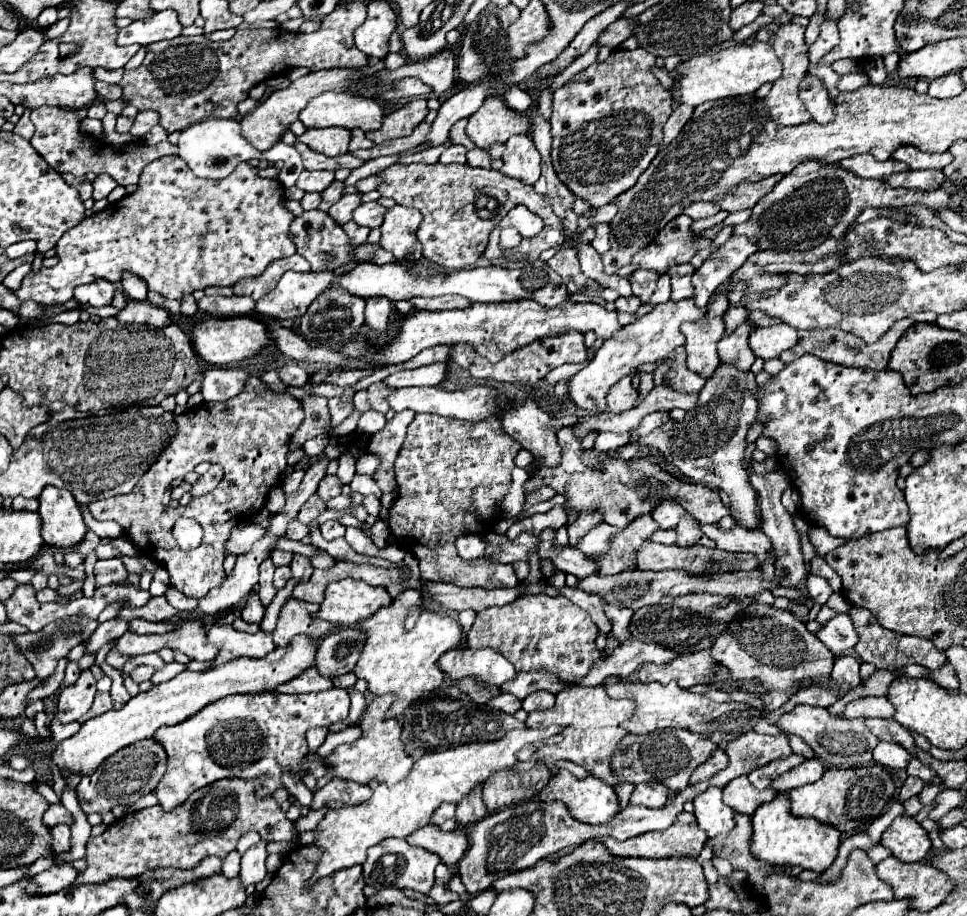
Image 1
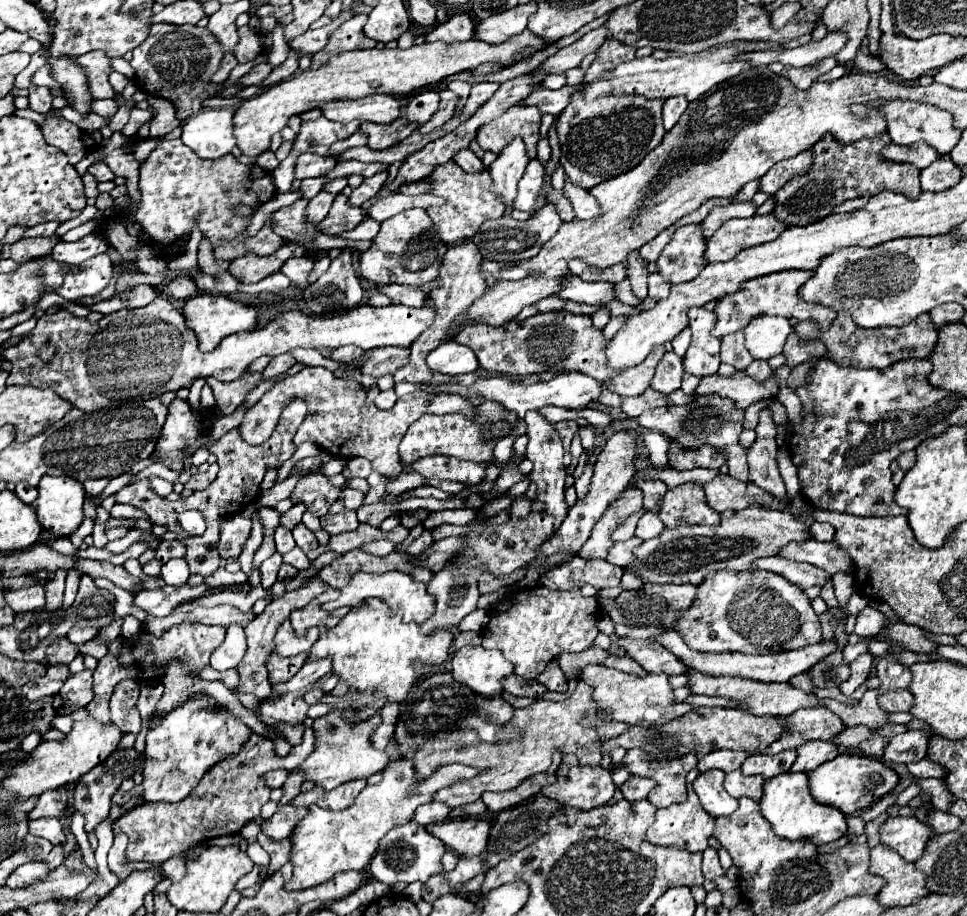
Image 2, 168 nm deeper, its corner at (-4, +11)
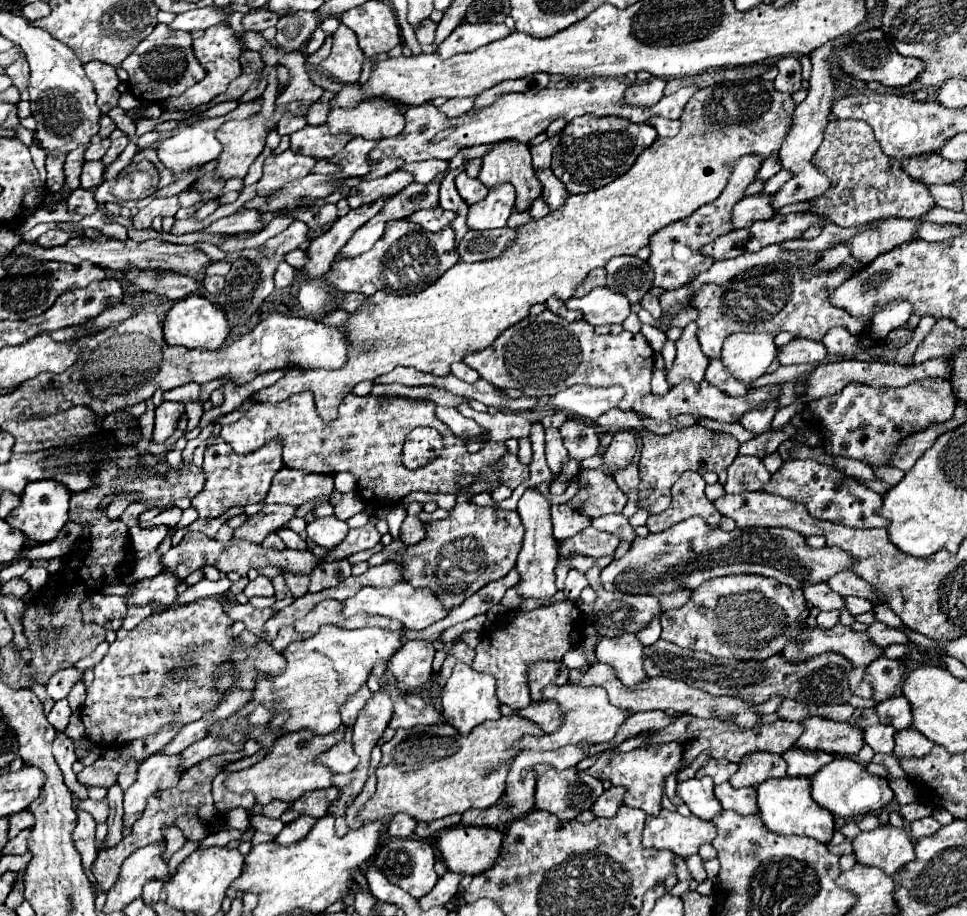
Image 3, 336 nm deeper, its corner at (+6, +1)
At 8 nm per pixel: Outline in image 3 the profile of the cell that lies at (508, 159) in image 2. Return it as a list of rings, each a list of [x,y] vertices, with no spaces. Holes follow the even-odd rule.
[[[510,182],[490,188],[488,196],[468,210],[468,228],[470,230],[488,230],[488,228],[504,228],[508,216],[514,210],[516,190]]]

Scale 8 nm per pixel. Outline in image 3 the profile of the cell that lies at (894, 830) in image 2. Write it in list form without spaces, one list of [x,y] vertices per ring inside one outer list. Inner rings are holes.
[[[890,824],[860,832],[854,838],[854,856],[858,864],[878,866],[890,876],[916,860],[910,834],[904,828],[894,828]]]

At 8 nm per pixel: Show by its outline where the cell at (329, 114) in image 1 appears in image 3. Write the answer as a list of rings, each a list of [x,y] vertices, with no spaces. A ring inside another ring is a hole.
[[[378,98],[362,102],[352,110],[330,110],[326,124],[330,134],[348,132],[368,140],[382,140],[402,132],[404,116],[394,102]]]

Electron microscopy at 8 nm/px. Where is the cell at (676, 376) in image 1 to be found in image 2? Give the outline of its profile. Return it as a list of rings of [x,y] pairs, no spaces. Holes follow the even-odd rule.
[[[666,352],[664,358],[660,360],[658,368],[656,368],[652,388],[662,392],[662,394],[670,394],[670,392],[680,388],[682,374],[684,374],[682,358],[678,354],[674,354],[674,352]]]

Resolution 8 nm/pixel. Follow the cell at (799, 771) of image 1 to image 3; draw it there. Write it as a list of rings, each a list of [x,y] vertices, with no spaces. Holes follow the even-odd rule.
[[[790,748],[782,754],[782,758],[788,762],[788,776],[806,776],[810,778],[816,774],[822,766],[834,760],[828,752],[816,752],[816,750],[798,750]]]

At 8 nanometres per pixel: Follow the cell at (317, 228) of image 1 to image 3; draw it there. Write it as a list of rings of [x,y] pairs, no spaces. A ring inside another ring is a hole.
[[[244,210],[226,218],[220,218],[218,222],[210,224],[204,232],[220,232],[220,234],[242,234],[242,232],[258,232],[264,230],[266,224],[262,220],[262,214],[256,210]]]

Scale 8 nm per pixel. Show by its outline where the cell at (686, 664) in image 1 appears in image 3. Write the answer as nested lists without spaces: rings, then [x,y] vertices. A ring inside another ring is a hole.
[[[624,634],[624,638],[602,638],[596,644],[596,660],[610,664],[626,686],[636,686],[650,678],[644,670],[644,646],[634,634]]]

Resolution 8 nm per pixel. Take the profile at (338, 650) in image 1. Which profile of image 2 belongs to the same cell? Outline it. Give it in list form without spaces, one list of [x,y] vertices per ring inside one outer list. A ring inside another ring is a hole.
[[[330,658],[326,660],[316,660],[316,662],[306,662],[300,672],[296,676],[292,676],[286,684],[278,684],[272,686],[272,696],[278,696],[282,692],[294,692],[294,690],[302,690],[310,684],[314,684],[316,680],[320,680],[322,676],[326,676],[330,672]]]

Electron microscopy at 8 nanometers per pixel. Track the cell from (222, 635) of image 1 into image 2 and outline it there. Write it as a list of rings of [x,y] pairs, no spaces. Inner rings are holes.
[[[284,620],[276,632],[276,654],[280,656],[294,656],[308,652],[312,644],[318,640],[318,630],[310,628],[304,636],[296,636],[296,632],[290,626],[290,620]]]

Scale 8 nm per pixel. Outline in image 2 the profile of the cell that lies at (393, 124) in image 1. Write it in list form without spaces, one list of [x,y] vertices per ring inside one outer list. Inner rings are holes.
[[[398,118],[392,124],[370,124],[360,122],[360,132],[368,136],[368,148],[370,150],[384,150],[394,144],[400,144],[406,136],[410,136],[416,130],[418,124],[406,122],[406,118]]]

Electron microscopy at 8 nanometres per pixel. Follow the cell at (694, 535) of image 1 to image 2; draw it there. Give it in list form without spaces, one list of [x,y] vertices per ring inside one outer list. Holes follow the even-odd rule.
[[[688,482],[676,488],[670,488],[664,494],[660,520],[666,528],[676,528],[680,524],[718,524],[720,512],[714,512],[710,504],[706,504],[706,496],[702,492],[704,484]]]

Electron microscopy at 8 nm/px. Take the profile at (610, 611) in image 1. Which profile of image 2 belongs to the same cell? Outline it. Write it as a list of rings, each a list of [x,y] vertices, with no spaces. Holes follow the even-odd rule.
[[[574,556],[570,562],[552,568],[550,572],[538,578],[538,584],[554,590],[570,590],[582,588],[584,584],[592,584],[594,588],[612,588],[618,586],[622,578],[622,568],[608,564],[606,560],[582,560]]]

